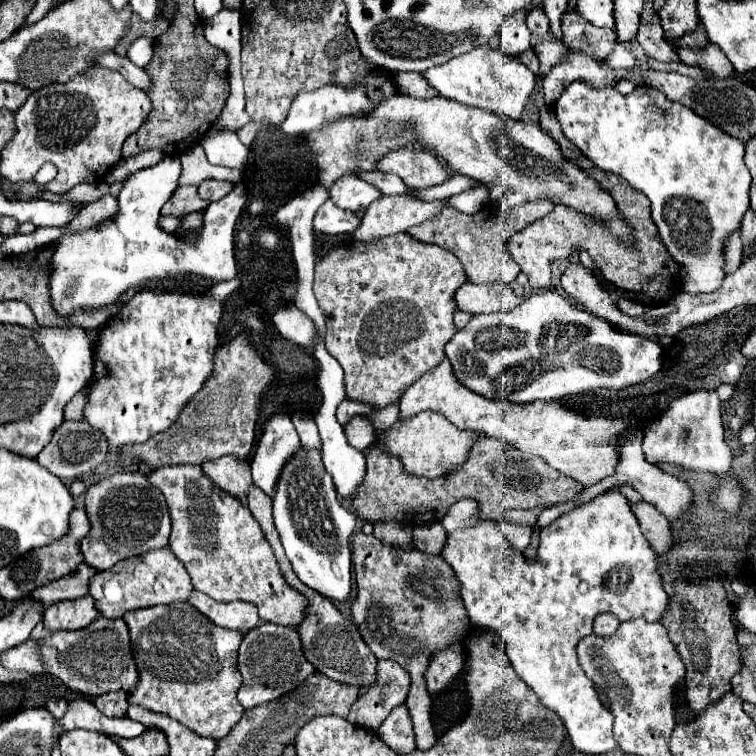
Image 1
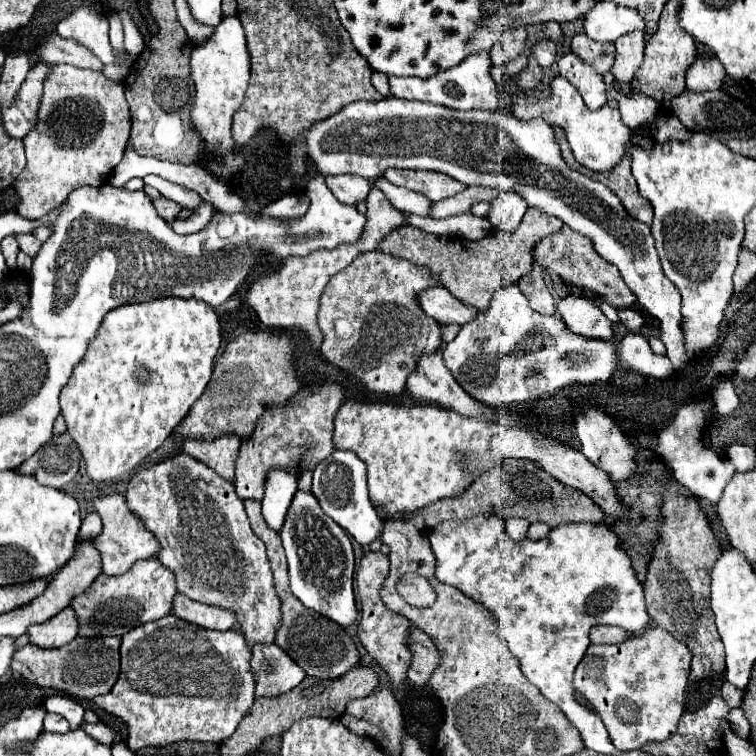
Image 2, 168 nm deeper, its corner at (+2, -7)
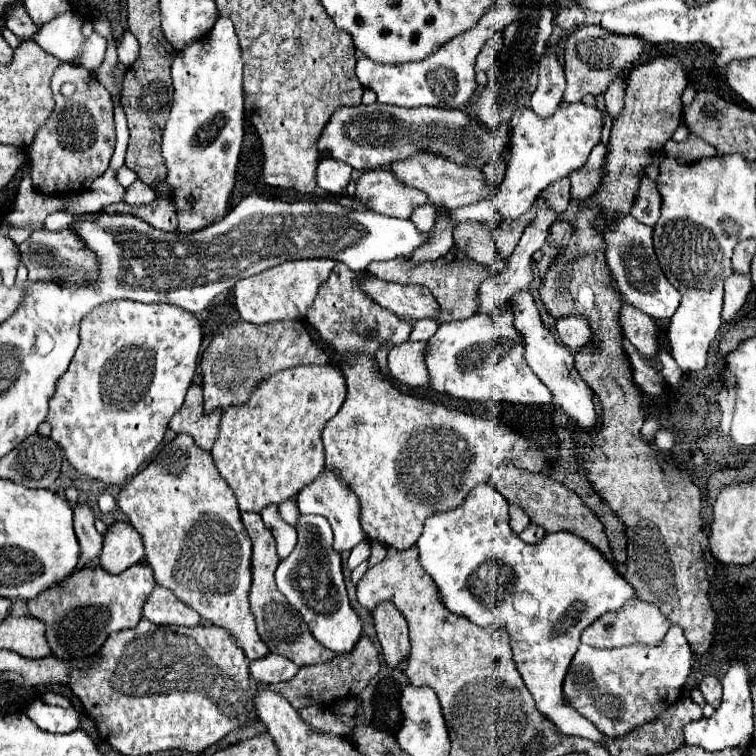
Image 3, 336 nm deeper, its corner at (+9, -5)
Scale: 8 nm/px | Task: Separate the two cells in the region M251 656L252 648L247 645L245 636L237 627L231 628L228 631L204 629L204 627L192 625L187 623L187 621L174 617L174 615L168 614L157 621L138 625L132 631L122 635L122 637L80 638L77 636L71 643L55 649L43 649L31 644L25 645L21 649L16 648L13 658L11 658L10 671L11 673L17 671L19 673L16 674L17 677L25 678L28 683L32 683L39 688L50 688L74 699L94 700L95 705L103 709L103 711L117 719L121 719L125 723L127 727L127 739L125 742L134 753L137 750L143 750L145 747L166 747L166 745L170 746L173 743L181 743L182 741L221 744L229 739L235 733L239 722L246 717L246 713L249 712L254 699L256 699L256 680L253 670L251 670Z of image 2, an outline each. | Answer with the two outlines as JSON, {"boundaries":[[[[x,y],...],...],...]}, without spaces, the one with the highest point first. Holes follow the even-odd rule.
{"boundaries":[[[[168,614],[122,635],[119,677],[111,691],[96,696],[94,703],[125,723],[125,742],[133,753],[145,747],[166,747],[182,741],[221,744],[235,733],[256,699],[251,656],[252,648],[237,627],[228,631],[204,629]]],[[[103,637],[103,638],[80,638],[73,639],[71,643],[55,649],[43,649],[36,645],[25,645],[21,649],[15,650],[11,658],[10,671],[17,671],[17,677],[25,678],[28,683],[39,688],[50,688],[58,693],[66,694],[74,699],[92,699],[98,695],[104,695],[111,691],[117,681],[120,673],[120,646],[121,637]]]]}

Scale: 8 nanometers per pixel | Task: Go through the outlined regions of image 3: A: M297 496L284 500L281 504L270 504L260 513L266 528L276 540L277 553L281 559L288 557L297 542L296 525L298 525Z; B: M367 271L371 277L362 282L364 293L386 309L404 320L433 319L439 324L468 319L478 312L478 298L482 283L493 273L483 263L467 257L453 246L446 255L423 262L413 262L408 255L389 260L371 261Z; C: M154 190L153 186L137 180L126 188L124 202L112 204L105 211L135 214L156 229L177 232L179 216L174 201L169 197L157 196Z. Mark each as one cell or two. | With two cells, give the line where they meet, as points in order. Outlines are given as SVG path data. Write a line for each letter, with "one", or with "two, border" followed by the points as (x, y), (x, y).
A: two, border (278, 504), (277, 512), (294, 527)
B: two, border (371, 275), (392, 282), (414, 283), (425, 286), (439, 305), (439, 314), (435, 318)
C: two, border (157, 196), (153, 203), (138, 206), (124, 202)

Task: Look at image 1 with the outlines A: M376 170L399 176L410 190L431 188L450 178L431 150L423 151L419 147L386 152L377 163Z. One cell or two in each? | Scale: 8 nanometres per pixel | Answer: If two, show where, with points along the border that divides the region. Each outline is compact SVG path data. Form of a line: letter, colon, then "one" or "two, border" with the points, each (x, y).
A: one

